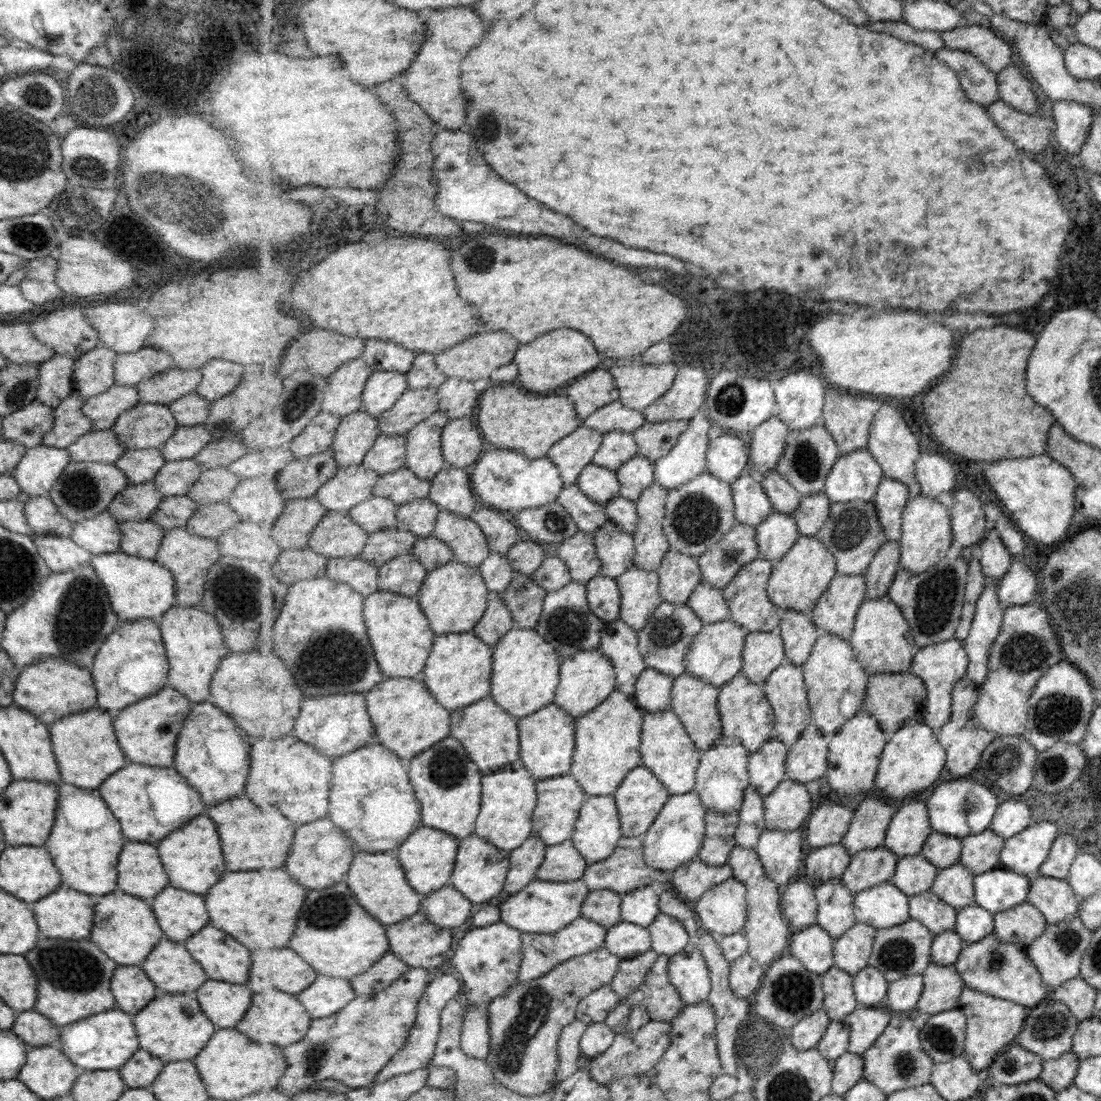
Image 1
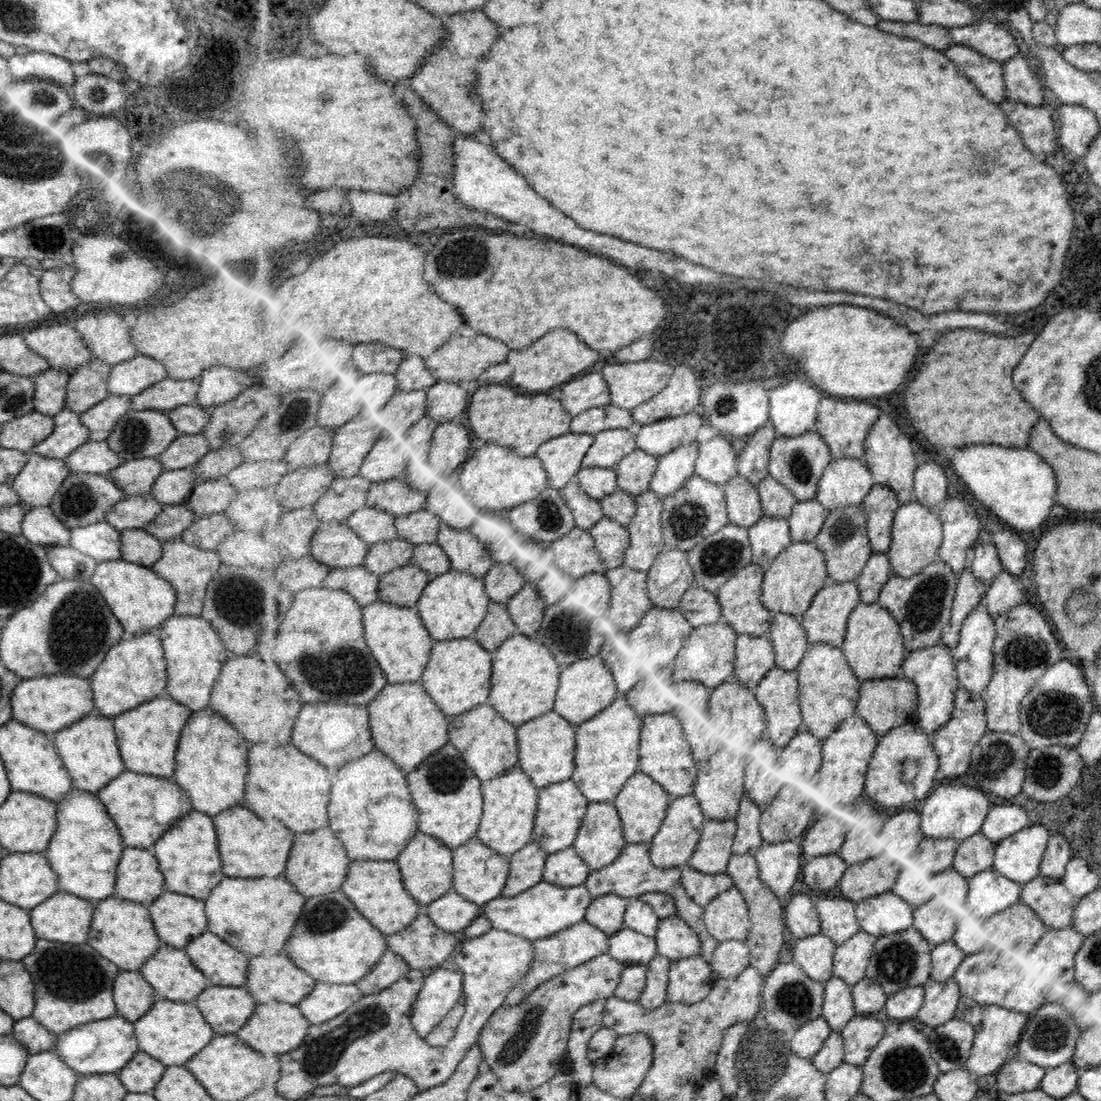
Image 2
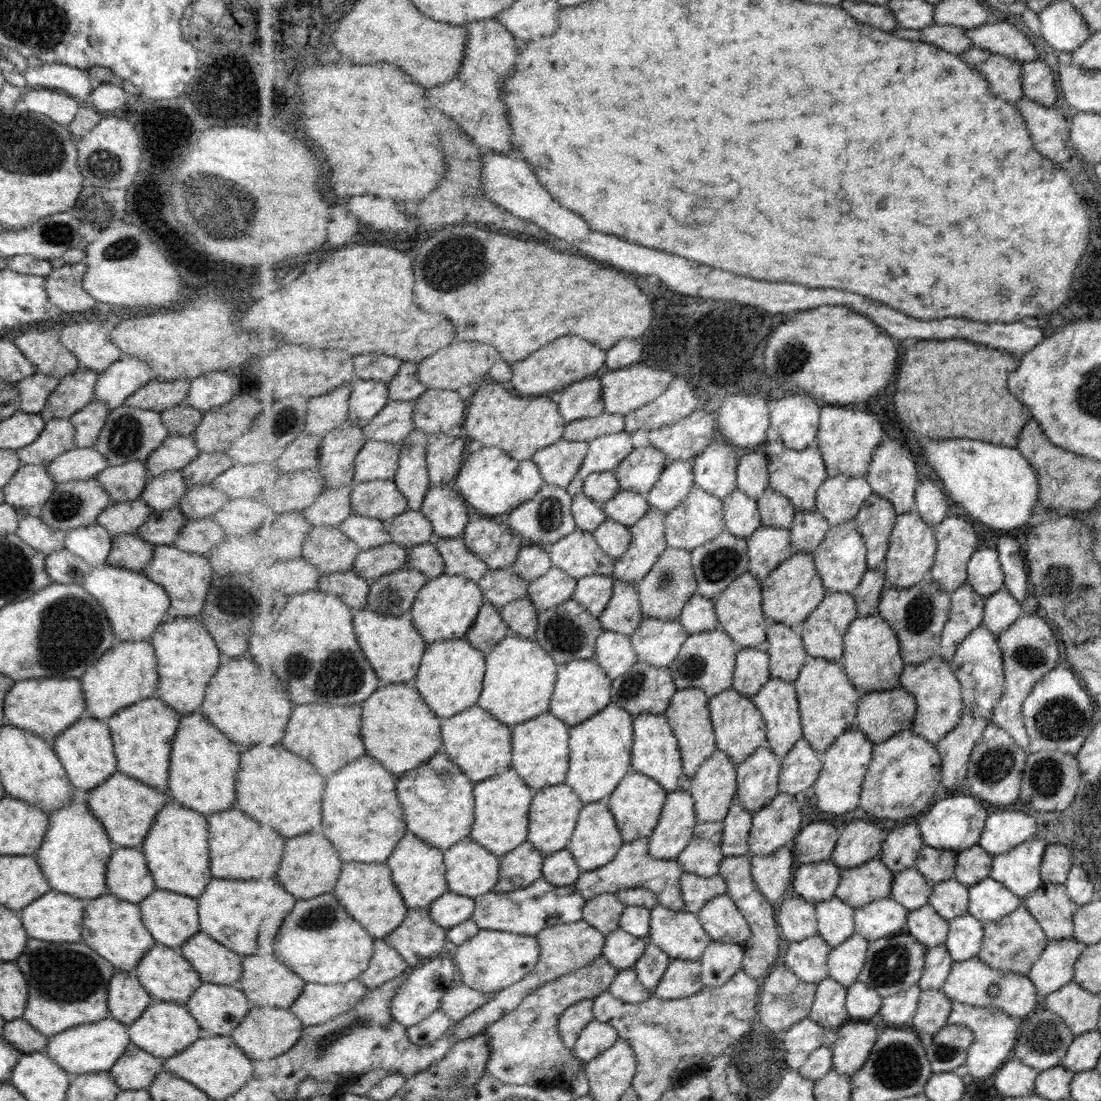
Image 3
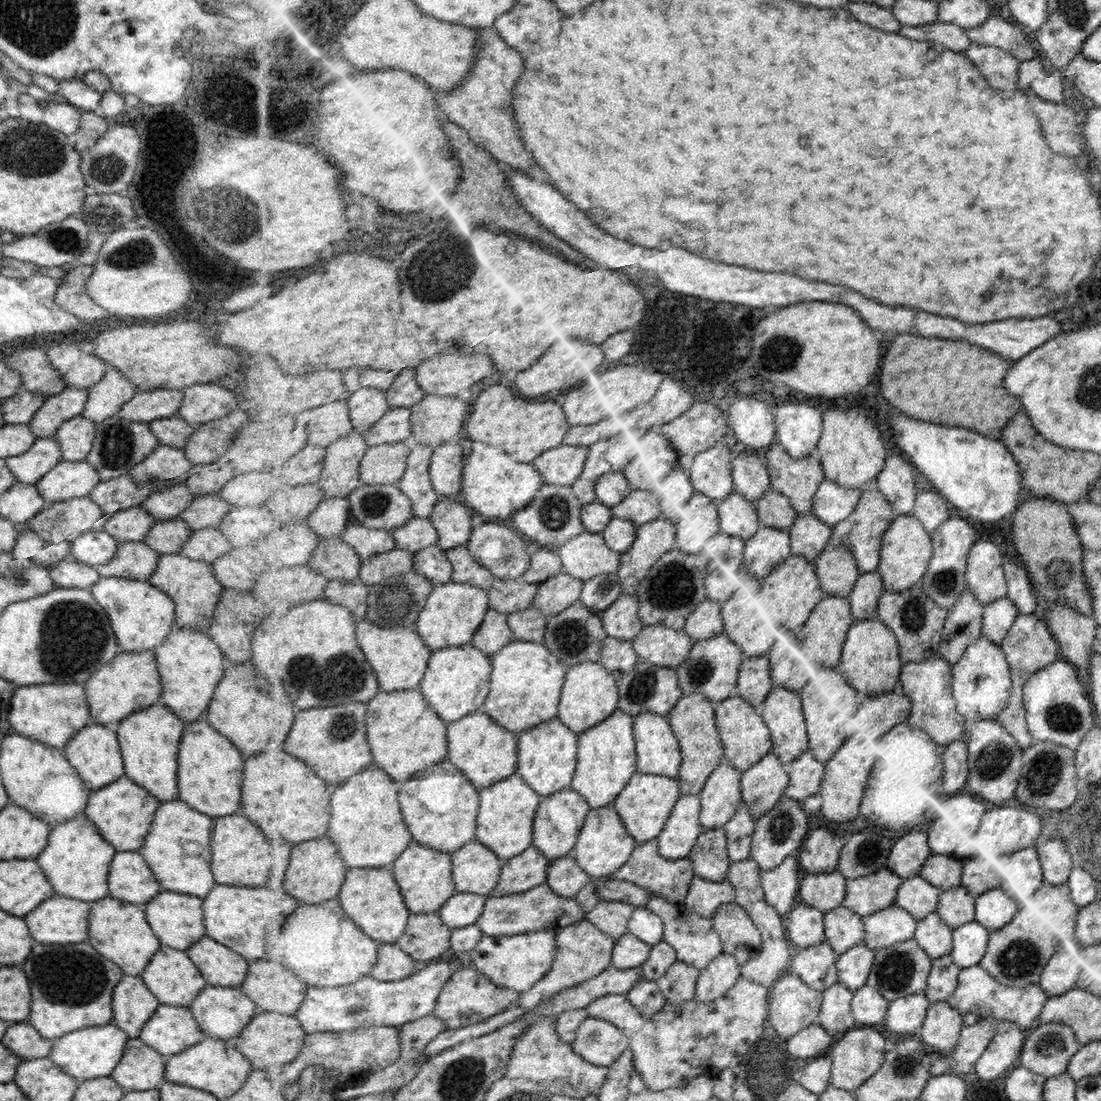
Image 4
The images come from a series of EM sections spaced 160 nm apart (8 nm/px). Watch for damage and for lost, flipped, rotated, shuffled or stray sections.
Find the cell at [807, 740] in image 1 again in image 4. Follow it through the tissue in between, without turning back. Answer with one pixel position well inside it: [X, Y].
[807, 775]

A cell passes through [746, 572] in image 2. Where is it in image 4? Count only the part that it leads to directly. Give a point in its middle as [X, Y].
[747, 624]

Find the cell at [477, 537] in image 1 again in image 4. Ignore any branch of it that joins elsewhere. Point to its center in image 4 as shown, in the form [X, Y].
[465, 570]

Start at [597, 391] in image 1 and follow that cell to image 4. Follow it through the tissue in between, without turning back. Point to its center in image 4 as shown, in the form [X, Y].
[584, 407]

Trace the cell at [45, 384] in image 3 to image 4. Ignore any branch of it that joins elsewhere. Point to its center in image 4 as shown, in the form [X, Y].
[18, 410]

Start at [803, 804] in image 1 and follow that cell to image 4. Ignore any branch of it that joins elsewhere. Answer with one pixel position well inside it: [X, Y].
[783, 831]

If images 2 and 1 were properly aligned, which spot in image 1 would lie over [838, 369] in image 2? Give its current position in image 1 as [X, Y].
[841, 372]

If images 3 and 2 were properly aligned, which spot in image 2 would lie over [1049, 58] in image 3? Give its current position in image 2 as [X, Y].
[1046, 55]

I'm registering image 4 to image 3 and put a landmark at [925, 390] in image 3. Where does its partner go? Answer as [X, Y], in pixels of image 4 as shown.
[928, 383]

